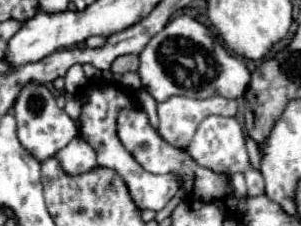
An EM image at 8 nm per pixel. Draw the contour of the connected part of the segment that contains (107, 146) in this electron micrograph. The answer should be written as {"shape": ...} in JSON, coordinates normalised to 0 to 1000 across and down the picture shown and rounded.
{"shape":[[[346,381],[346,389],[319,389],[292,442],[292,460],[272,469],[272,602],[279,619],[319,664],[319,690],[326,690],[326,735],[352,735],[352,743],[372,743],[399,770],[399,788],[419,805],[425,823],[425,850],[445,885],[445,903],[465,920],[465,929],[538,929],[565,876],[591,850],[591,805],[571,770],[498,770],[485,752],[465,743],[465,726],[412,664],[412,646],[392,628],[392,602],[385,602],[385,513],[392,513],[392,487],[425,460],[425,442],[392,416],[392,398],[379,381]]]}

